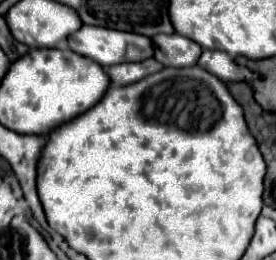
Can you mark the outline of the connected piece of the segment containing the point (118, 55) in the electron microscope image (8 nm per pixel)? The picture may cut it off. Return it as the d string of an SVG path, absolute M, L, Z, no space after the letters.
M83 26L69 38L69 48L105 68L121 62L141 62L153 56L151 38L99 26Z

